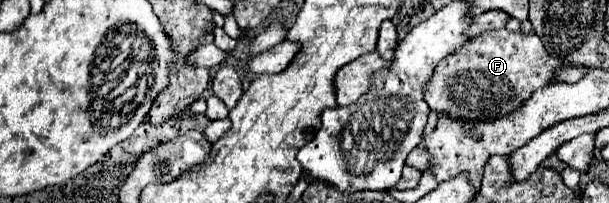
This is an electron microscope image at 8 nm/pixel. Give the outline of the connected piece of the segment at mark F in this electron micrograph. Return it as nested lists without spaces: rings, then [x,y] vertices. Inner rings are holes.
[[[492,29],[492,31],[486,31],[482,35],[476,35],[472,39],[468,39],[458,51],[450,53],[448,57],[444,57],[436,69],[434,69],[434,75],[430,79],[430,83],[424,87],[424,101],[428,103],[430,109],[434,109],[438,115],[446,113],[446,115],[464,115],[464,119],[496,119],[496,115],[508,115],[508,111],[520,107],[520,103],[524,103],[524,99],[528,99],[528,95],[532,95],[532,91],[540,89],[540,87],[546,87],[550,85],[550,79],[560,71],[560,63],[556,63],[556,59],[552,59],[546,51],[544,51],[544,45],[540,43],[538,35],[534,33],[524,33],[524,31],[508,31],[508,29]]]

